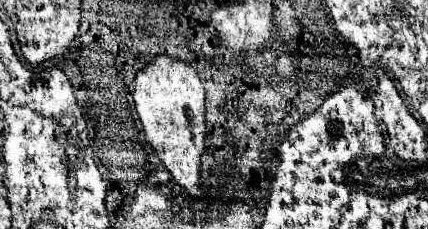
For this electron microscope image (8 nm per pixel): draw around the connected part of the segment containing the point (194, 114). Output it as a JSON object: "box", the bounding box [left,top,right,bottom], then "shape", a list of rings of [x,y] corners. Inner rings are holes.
{"box":[134,56,206,198],"shape":[[[158,56],[136,74],[134,104],[146,142],[158,154],[174,182],[182,182],[192,198],[200,198],[200,156],[206,150],[206,106],[204,86],[196,70],[170,56]]]}

